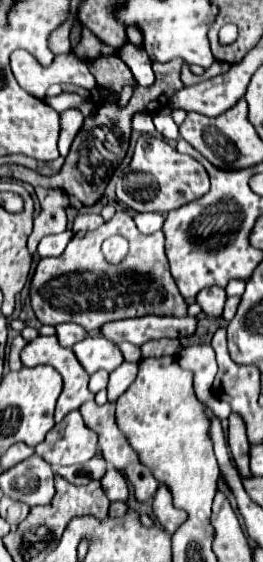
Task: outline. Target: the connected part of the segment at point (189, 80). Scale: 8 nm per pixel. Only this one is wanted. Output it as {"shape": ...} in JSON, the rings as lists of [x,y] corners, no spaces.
{"shape":[[[184,63],[181,69],[181,81],[185,83],[185,85],[195,85],[195,83],[199,83],[199,81],[205,81],[205,79],[209,79],[209,77],[213,77],[213,73],[211,73],[211,69],[207,69],[205,71],[205,75],[193,75],[191,73],[189,66],[187,63]]]}

